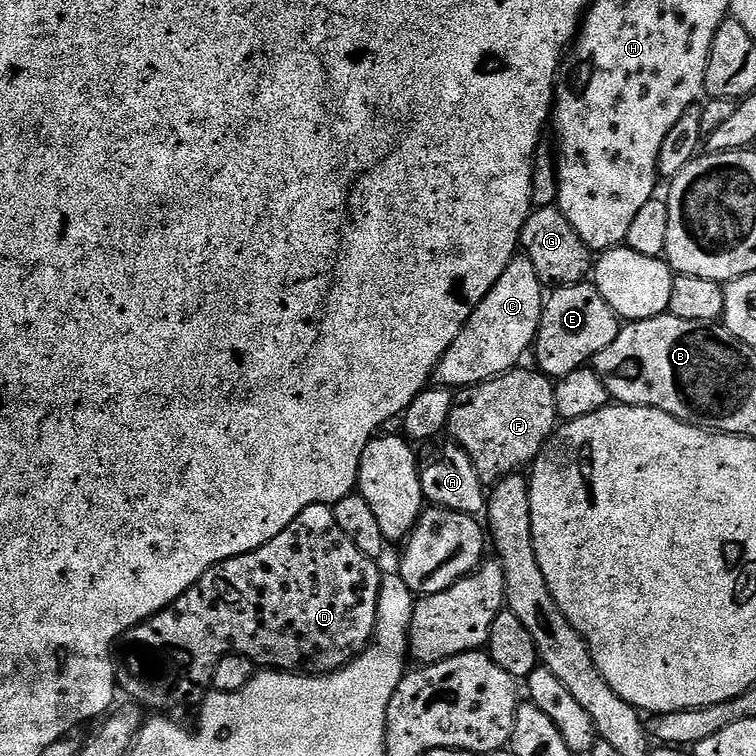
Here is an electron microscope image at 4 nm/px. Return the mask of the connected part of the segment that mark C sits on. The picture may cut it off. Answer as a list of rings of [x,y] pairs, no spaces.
[[[523,254],[513,256],[502,278],[498,278],[498,282],[494,282],[494,286],[480,299],[458,338],[454,338],[450,350],[442,354],[434,373],[435,383],[459,390],[511,372],[527,352],[529,355],[536,343],[545,299],[546,288],[538,278],[538,270],[534,270],[534,262]]]

